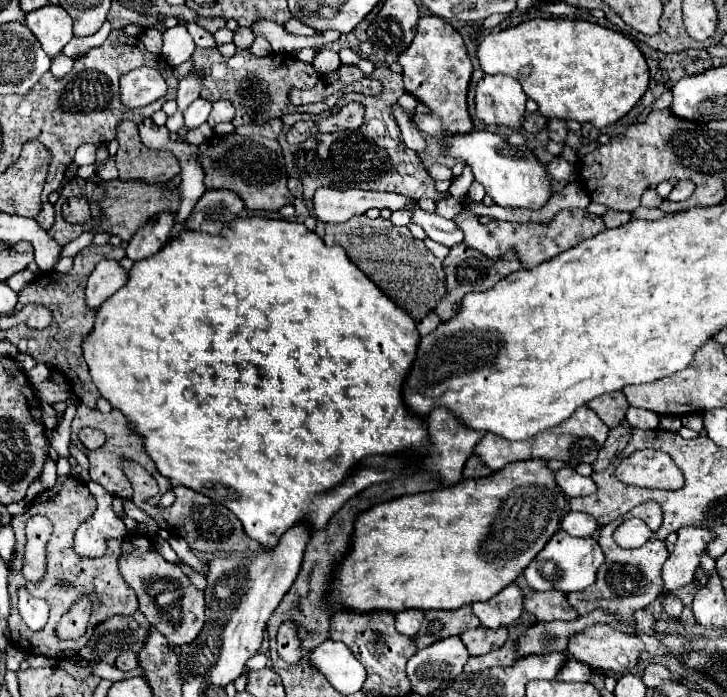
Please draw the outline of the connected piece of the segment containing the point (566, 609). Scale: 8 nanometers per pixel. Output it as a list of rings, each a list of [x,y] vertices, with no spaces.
[[[530,592],[524,598],[524,610],[536,616],[540,622],[578,618],[578,612],[570,608],[566,594],[562,592]]]

